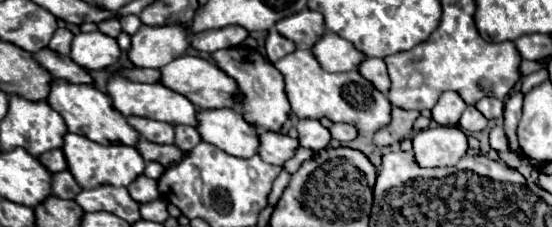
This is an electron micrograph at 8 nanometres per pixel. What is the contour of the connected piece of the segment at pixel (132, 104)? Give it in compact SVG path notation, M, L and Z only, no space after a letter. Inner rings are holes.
M112 77L108 81L108 95L112 97L114 107L118 111L122 111L124 115L140 115L140 117L148 117L148 119L156 119L156 121L166 121L172 125L192 125L192 127L198 125L200 109L196 105L192 105L192 101L188 101L188 97L164 87L162 83L150 85L150 83L128 81L122 77Z

